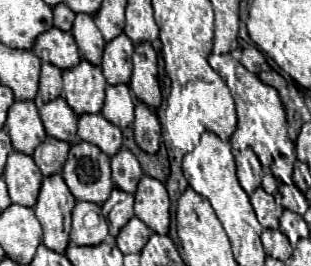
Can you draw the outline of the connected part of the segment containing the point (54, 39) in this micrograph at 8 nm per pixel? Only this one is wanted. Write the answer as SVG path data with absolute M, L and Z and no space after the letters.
M55 27L47 29L47 33L41 33L35 39L33 53L41 61L49 61L49 63L57 65L59 69L73 67L81 59L73 35L71 33L63 33L61 29L55 29Z

